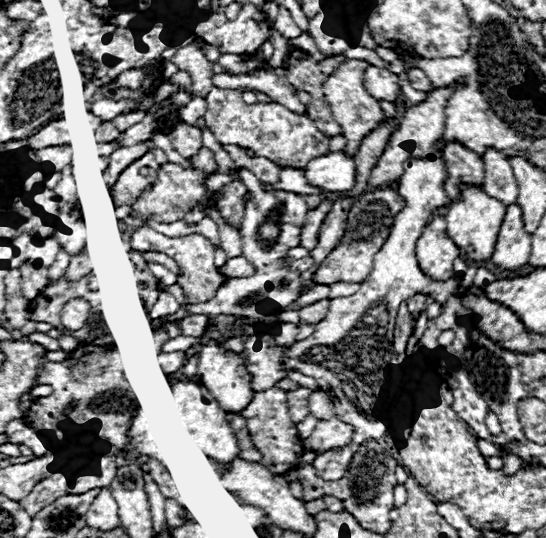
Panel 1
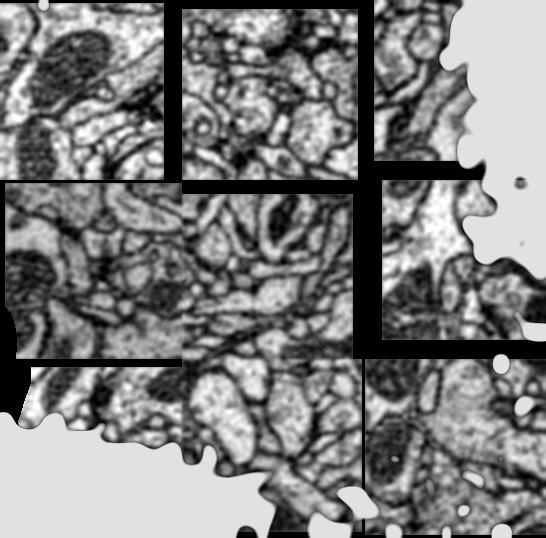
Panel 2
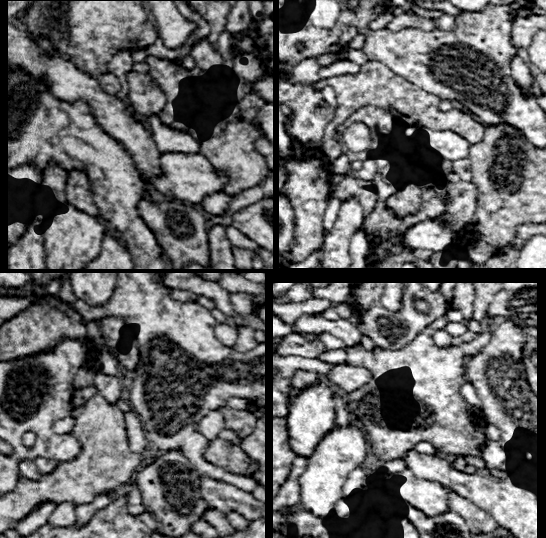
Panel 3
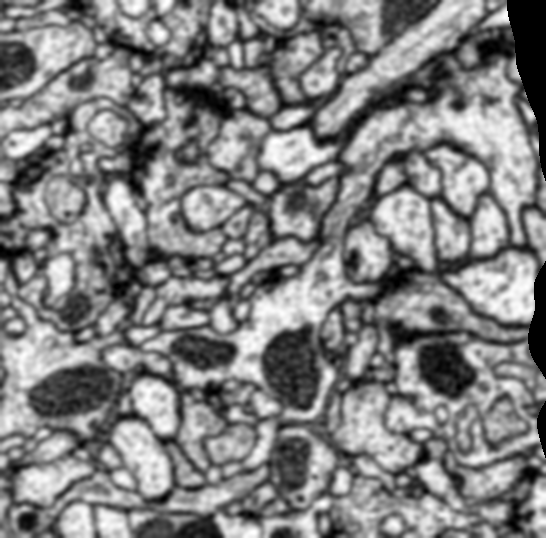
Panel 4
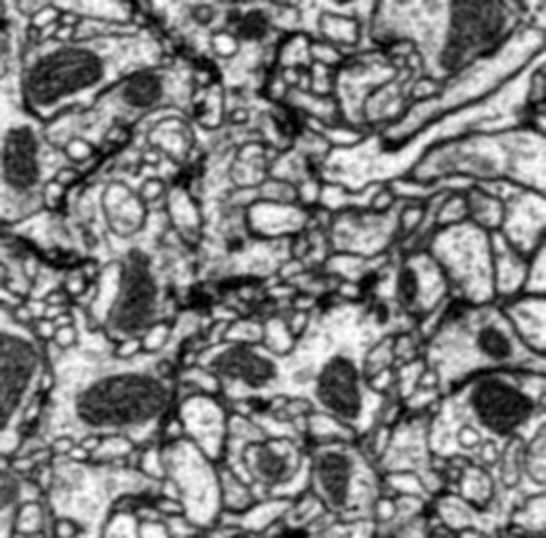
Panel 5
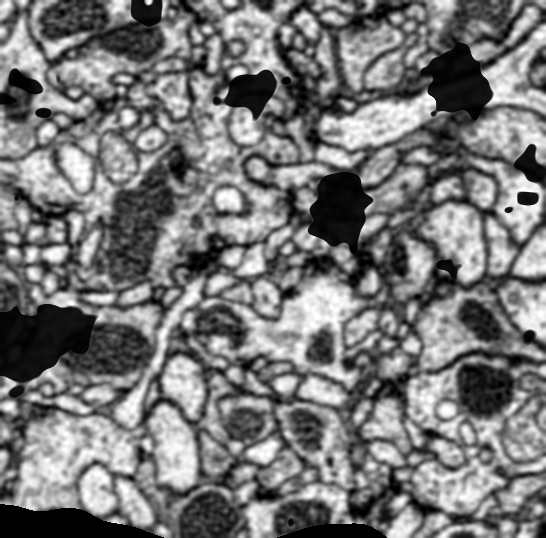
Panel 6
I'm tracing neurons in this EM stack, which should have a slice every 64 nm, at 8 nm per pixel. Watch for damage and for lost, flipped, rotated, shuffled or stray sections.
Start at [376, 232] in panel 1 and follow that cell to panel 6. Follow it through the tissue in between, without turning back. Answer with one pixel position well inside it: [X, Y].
[397, 194]

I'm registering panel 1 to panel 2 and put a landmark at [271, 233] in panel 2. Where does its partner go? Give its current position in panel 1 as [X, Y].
[259, 234]

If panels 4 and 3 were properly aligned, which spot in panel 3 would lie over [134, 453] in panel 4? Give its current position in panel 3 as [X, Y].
[337, 475]

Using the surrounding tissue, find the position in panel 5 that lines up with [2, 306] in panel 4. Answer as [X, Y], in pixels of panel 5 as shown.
[56, 311]

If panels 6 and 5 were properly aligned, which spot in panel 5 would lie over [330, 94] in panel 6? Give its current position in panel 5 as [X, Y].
[330, 131]

